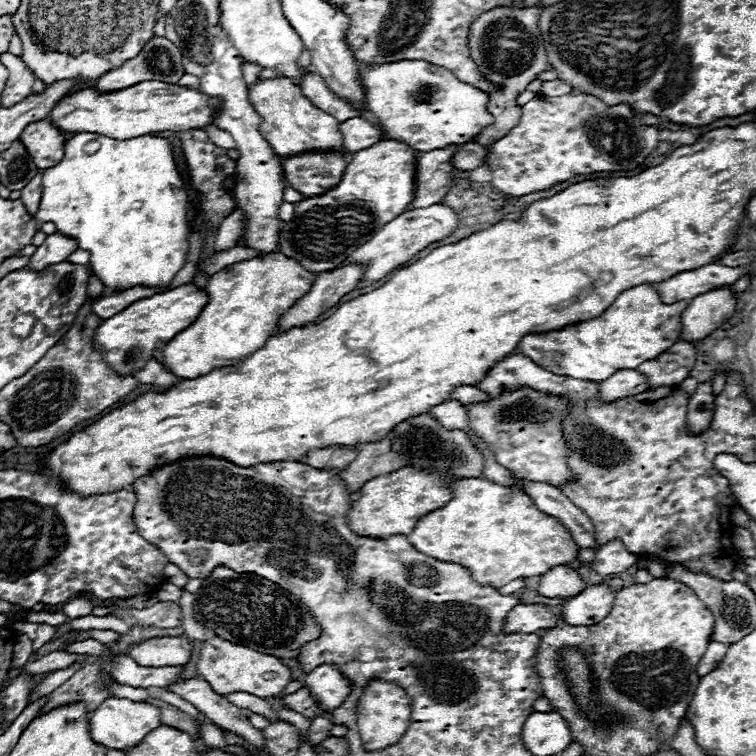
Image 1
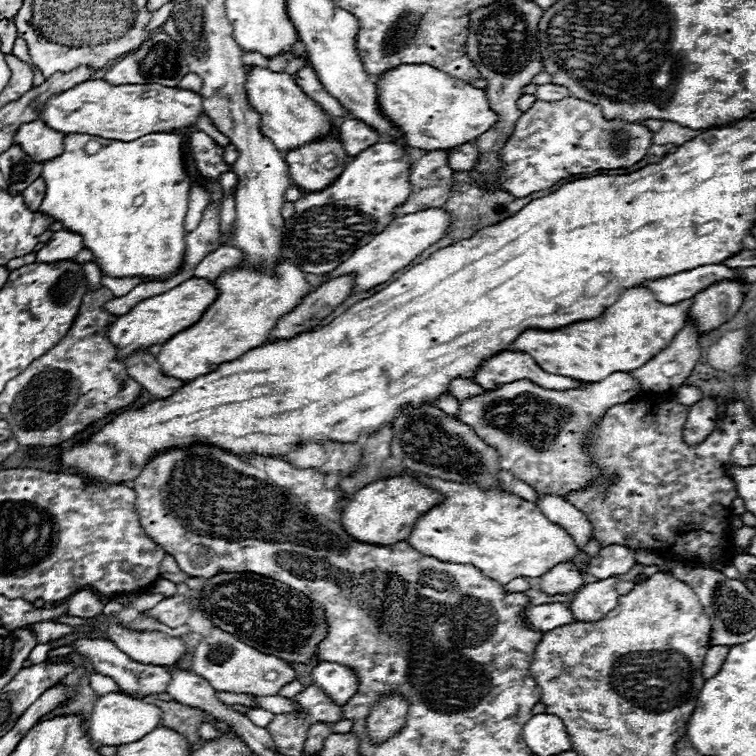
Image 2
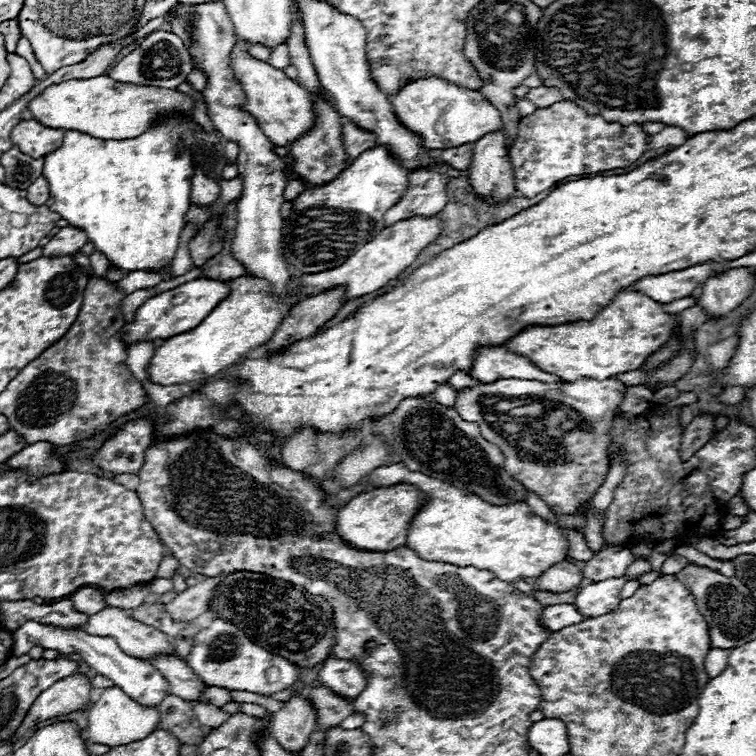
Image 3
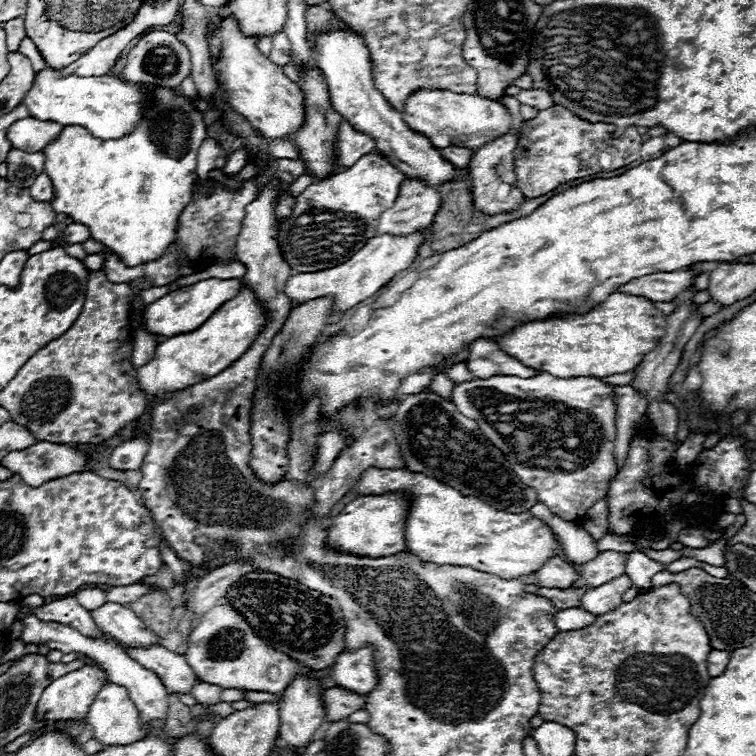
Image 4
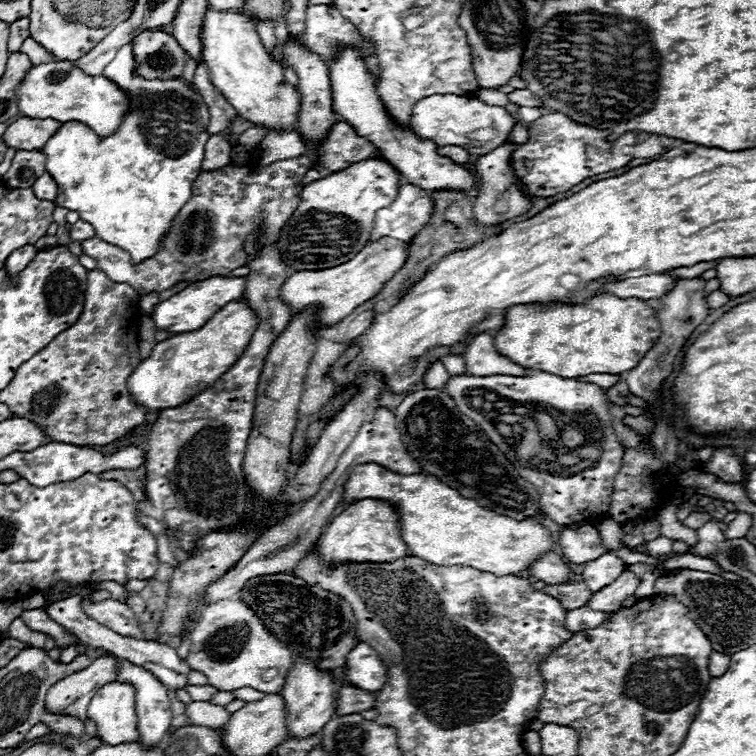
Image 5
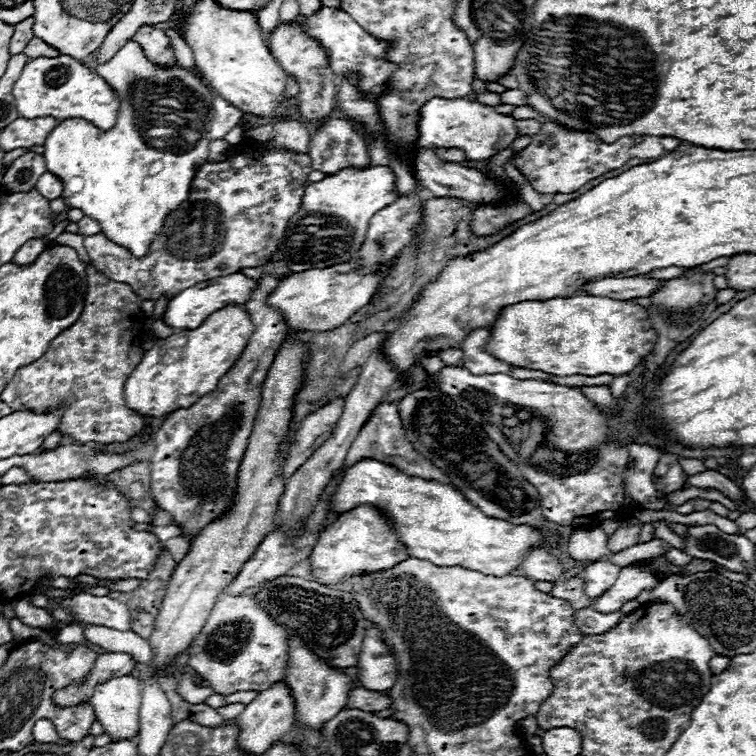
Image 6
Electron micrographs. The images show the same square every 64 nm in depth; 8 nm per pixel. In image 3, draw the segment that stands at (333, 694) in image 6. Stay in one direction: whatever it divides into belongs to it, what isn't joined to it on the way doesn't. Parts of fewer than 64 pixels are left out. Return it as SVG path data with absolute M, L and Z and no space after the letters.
M298 694L290 698L282 710L274 714L270 734L286 752L302 752L310 734L316 730L316 712L310 702Z

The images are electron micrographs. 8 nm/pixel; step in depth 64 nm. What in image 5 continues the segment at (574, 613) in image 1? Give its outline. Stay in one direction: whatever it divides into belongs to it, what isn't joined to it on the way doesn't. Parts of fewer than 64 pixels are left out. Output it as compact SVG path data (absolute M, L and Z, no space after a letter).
M624 570L612 584L608 584L608 588L602 588L600 592L592 594L588 600L588 608L596 610L596 612L614 612L622 606L622 602L634 594L638 586L638 578Z

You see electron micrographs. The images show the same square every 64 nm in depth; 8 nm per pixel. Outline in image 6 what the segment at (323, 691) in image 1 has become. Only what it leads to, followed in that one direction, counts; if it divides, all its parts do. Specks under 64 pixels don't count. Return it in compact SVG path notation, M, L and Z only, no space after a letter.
M368 628L356 668L358 668L356 678L364 688L372 688L374 692L384 692L390 686L394 686L398 672L396 658L382 644L376 628Z

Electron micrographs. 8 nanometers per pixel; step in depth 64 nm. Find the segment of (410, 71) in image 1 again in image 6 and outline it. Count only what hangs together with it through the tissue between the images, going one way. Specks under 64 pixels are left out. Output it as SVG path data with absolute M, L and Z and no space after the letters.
M430 98L420 108L418 120L418 144L436 148L462 148L468 160L486 160L498 150L512 144L520 134L512 116L496 112L492 106L480 102L468 102L466 98Z

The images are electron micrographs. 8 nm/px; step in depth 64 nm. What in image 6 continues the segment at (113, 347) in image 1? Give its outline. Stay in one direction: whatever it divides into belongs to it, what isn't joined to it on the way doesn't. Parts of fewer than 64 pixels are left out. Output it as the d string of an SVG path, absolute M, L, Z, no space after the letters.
M230 274L230 276L220 276L220 278L212 278L200 284L194 284L192 288L182 290L180 294L176 294L168 306L166 312L162 316L162 322L170 328L182 328L182 330L194 330L198 328L212 312L228 306L228 304L244 304L250 298L250 290L256 286L256 282L244 274Z

